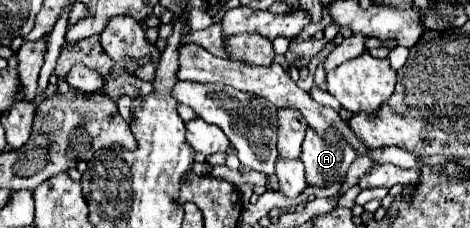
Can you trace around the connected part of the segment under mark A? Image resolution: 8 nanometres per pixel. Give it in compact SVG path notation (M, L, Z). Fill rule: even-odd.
M308 129L300 159L306 167L308 185L330 187L342 181L350 163L356 159L356 153L340 135L332 133L332 139L328 139Z

